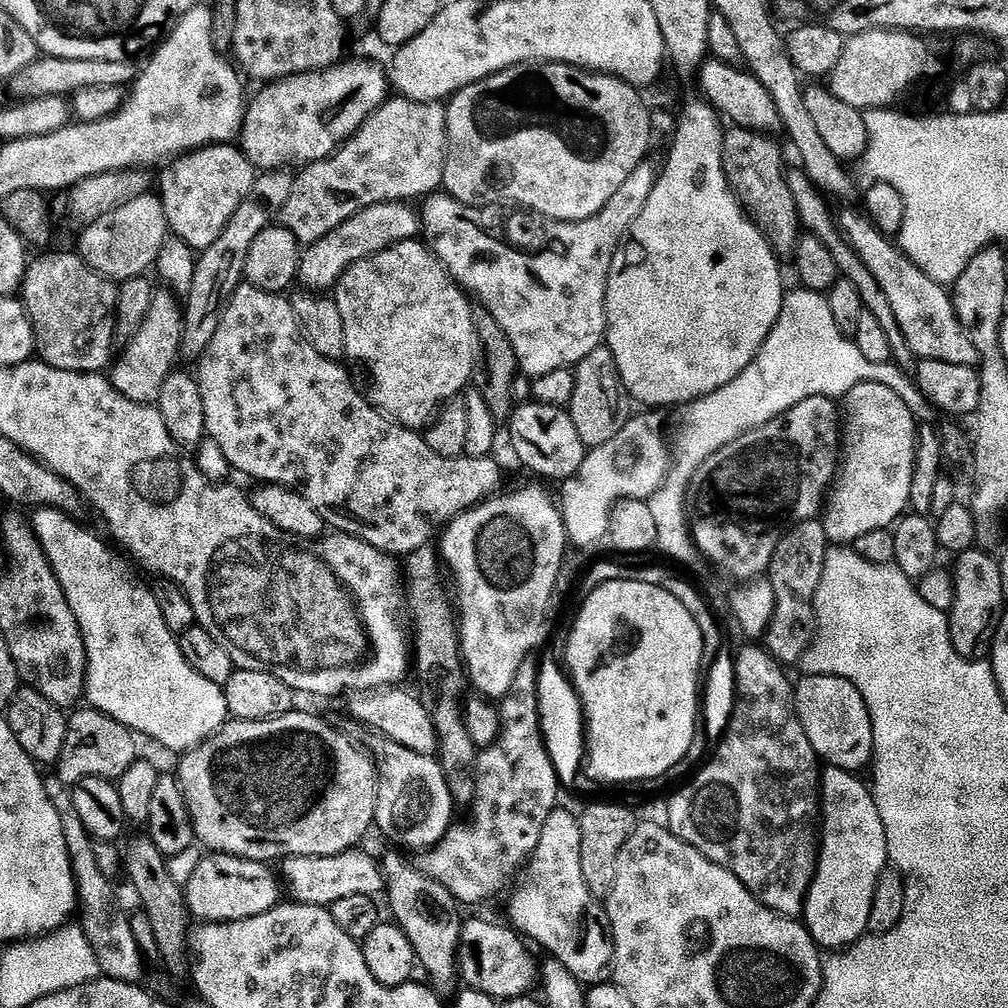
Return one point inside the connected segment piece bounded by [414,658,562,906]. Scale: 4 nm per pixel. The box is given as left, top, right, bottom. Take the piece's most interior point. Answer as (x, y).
(516, 783)

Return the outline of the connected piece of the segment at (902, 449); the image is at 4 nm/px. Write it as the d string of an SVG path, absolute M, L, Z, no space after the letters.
M859 384L843 397L842 463L822 508L822 521L833 545L855 545L862 534L892 528L905 515L916 470L917 443L918 421L892 388Z

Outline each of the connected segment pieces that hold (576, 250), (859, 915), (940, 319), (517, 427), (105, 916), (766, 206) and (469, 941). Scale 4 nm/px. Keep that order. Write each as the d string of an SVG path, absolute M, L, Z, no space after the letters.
M640 164L638 170L626 178L622 190L618 190L618 194L614 194L614 198L610 198L610 202L606 202L606 206L602 206L602 210L589 220L549 220L527 210L509 211L512 213L505 218L504 224L512 240L508 240L502 229L496 228L495 218L486 215L483 208L471 208L447 194L433 194L423 201L423 243L442 261L465 293L479 307L485 308L502 330L506 330L506 338L510 338L510 346L514 346L519 371L523 375L525 372L528 378L572 368L580 364L590 350L605 343L608 318L604 314L604 299L608 275L616 251L632 231L642 210L646 210L650 190L654 190L656 185L658 172L650 164Z
M831 766L823 769L820 778L820 803L822 805L822 835L819 837L819 852L816 876L804 903L802 923L812 939L824 950L844 950L855 944L868 932L870 906L874 902L874 890L878 878L889 867L886 830L882 826L882 814L878 814L876 800L867 783L860 781L855 772L847 772Z
M857 212L850 213L845 220L842 220L846 239L858 254L858 258L862 258L862 262L866 262L866 270L870 270L870 274L874 274L878 286L882 286L882 290L886 293L886 299L894 310L894 318L898 318L898 326L902 326L902 334L906 334L906 346L910 346L913 357L917 361L954 362L954 366L976 368L980 363L978 346L974 346L974 342L970 342L970 334L962 326L962 322L952 305L949 289L945 285L934 282L934 278L930 278L913 260L909 260L889 237L881 234L872 225L867 215Z
M527 402L515 409L510 417L508 432L512 435L512 448L516 456L532 472L545 476L548 480L563 482L578 474L578 466L582 466L586 449L582 438L578 438L578 430L574 427L572 416L567 408L546 406L535 402Z
M55 774L45 775L44 785L46 794L54 802L54 810L58 810L58 818L62 818L62 834L66 834L66 850L72 863L72 876L76 880L78 923L83 928L90 946L94 946L94 954L100 963L101 973L110 980L133 983L134 930L129 913L127 911L124 913L116 905L116 892L112 889L115 888L113 881L108 880L106 874L102 874L94 837L86 830L86 826L82 826L82 818L78 818L71 787L60 781L60 777Z
M728 130L722 142L722 166L728 179L728 185L743 208L745 216L756 225L757 230L768 239L768 245L777 257L791 257L800 242L802 225L800 215L790 194L790 186L780 157L780 148L775 139L762 132Z
M472 920L463 925L458 957L458 972L467 987L479 990L497 1001L513 1000L529 995L538 984L538 960L528 953L529 945L511 927L491 924L488 920Z

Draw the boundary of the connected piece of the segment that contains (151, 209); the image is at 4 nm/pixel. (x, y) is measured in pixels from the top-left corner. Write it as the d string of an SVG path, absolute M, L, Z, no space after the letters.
M159 195L139 196L134 198L134 202L126 202L126 206L112 211L111 214L102 214L98 222L83 229L79 233L78 255L99 276L104 276L113 282L123 282L135 276L145 275L155 265L158 254L164 243L168 241L169 235L166 210L162 206Z

